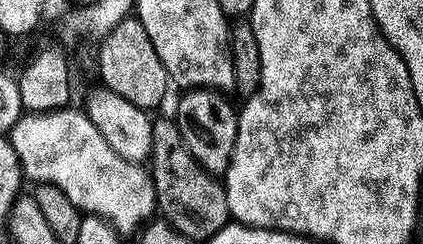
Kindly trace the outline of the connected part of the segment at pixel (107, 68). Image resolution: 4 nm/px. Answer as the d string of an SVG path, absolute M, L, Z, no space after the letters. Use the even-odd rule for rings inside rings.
M136 17L124 19L116 29L100 40L101 52L97 55L97 67L101 70L104 90L123 97L123 101L131 101L141 111L150 113L165 99L171 88L171 80L163 61L159 61L159 53L155 53L155 45L151 45L151 37L147 37L147 29L143 29L141 20Z

